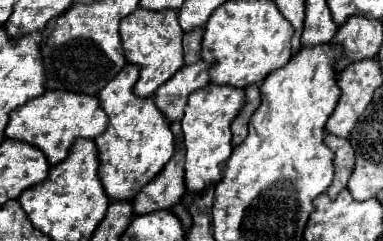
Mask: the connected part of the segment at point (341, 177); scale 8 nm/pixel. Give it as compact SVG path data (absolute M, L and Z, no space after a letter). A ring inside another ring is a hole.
M326 134L326 144L334 150L336 158L334 158L334 168L336 168L336 174L334 174L334 180L330 184L330 188L326 190L330 198L336 198L338 192L346 186L348 178L350 178L350 172L354 170L354 148L350 144L348 138L338 138L334 134Z

